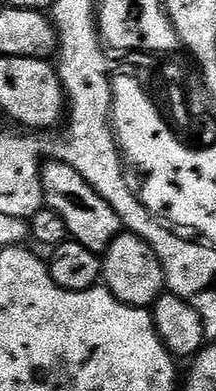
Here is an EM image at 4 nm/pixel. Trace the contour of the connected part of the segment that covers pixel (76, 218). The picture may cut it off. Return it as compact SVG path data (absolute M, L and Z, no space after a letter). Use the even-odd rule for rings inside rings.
M49 160L41 168L41 193L43 202L48 209L53 210L59 216L59 220L67 226L69 238L74 242L83 244L91 253L98 256L104 255L106 246L114 242L123 233L121 218L103 200L101 196L89 184L75 172L66 162Z

